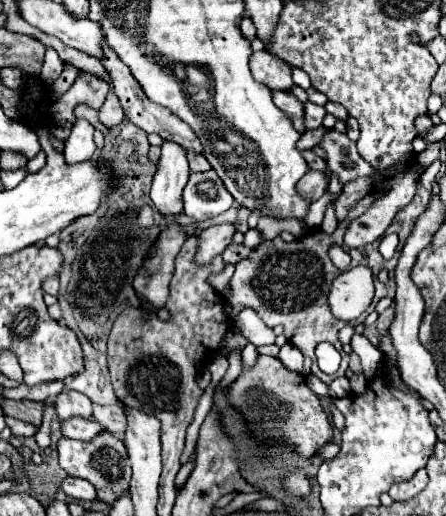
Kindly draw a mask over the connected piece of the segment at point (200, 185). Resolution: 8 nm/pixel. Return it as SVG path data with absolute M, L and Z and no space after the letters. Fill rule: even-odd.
M216 171L190 173L188 185L184 187L184 213L194 221L212 219L228 211L234 203L234 197L224 187Z

